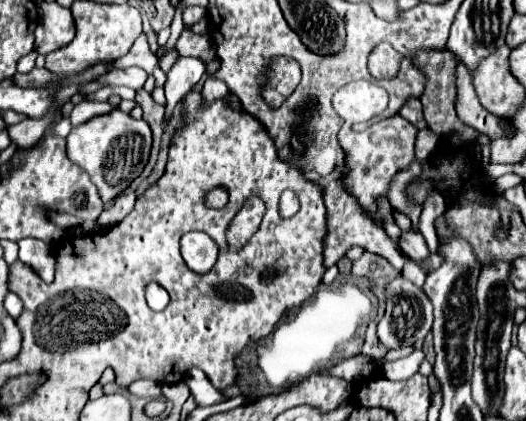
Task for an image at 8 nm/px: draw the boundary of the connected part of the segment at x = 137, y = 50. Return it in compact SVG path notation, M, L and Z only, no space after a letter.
M141 35L141 37L135 41L135 45L131 47L131 51L129 51L125 57L117 59L111 69L123 69L123 67L131 67L131 65L143 67L149 75L155 75L157 87L165 87L167 75L165 75L165 73L161 71L161 67L157 65L157 57L149 51L149 45L147 45L145 35Z

